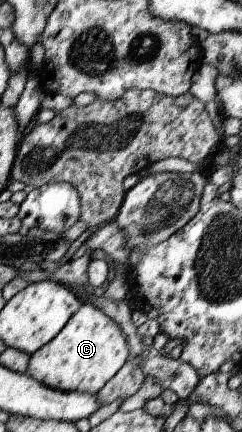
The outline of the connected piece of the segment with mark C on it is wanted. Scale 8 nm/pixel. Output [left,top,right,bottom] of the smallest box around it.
[26,303,130,394]

